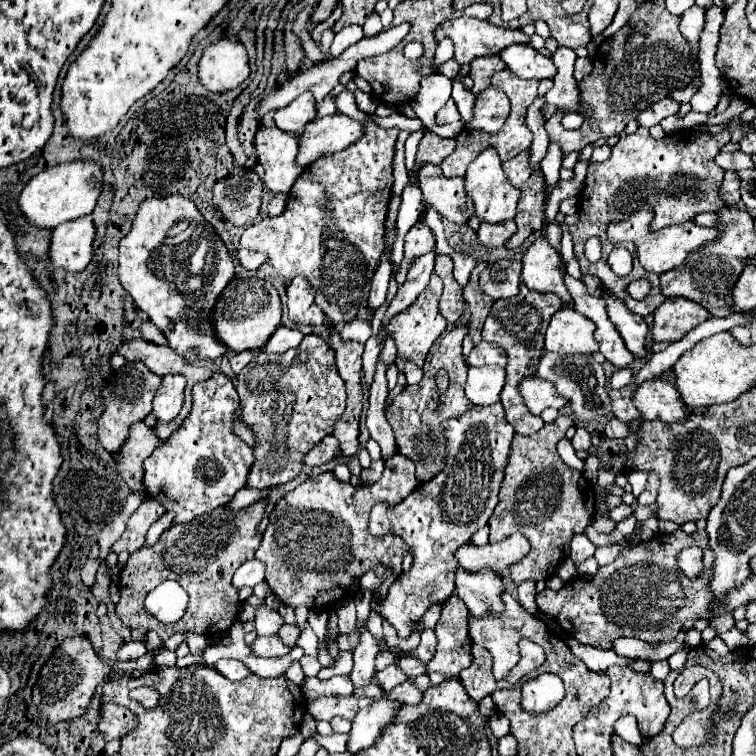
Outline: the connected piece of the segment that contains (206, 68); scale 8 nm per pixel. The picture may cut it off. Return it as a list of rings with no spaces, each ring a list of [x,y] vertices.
[[[222,38],[208,46],[200,58],[200,84],[214,94],[240,86],[248,76],[248,54],[240,42],[232,42],[230,38]]]

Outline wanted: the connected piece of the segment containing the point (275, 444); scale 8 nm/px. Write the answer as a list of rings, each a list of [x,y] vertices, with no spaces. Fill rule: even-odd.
[[[316,334],[304,336],[302,344],[296,350],[288,350],[284,354],[256,352],[254,360],[238,374],[236,390],[242,404],[242,418],[250,428],[254,428],[256,434],[256,462],[248,476],[248,488],[272,488],[294,480],[302,472],[306,452],[314,448],[314,444],[318,444],[324,436],[332,434],[336,420],[346,408],[344,380],[338,374],[334,350],[326,344],[322,336]]]

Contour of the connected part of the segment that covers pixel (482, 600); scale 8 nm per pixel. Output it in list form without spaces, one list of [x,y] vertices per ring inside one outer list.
[[[458,568],[456,572],[456,592],[458,598],[466,604],[472,616],[490,616],[502,612],[502,576],[482,568],[482,572],[466,572]]]

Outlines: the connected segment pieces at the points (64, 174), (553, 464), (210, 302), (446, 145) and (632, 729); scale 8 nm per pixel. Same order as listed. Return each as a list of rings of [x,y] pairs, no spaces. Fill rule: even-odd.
[[[74,160],[66,164],[58,164],[54,168],[46,168],[44,172],[36,174],[26,188],[22,190],[18,204],[28,222],[36,228],[56,228],[62,222],[74,220],[84,214],[92,214],[96,200],[102,192],[104,178],[102,166],[96,160]]]
[[[558,416],[556,422],[544,424],[532,436],[514,436],[510,462],[506,466],[506,476],[500,488],[500,502],[488,520],[488,526],[490,542],[500,542],[514,532],[522,532],[532,544],[532,550],[522,561],[510,568],[516,584],[554,576],[558,562],[568,558],[572,536],[584,532],[594,518],[596,500],[592,484],[584,478],[582,472],[566,466],[556,450],[556,444],[564,438],[570,426],[574,426],[574,418]]]
[[[166,196],[166,198],[152,198],[140,206],[132,230],[128,236],[120,240],[120,266],[118,266],[118,280],[124,290],[132,296],[134,304],[156,324],[164,334],[174,332],[174,320],[182,320],[182,356],[196,352],[198,358],[216,360],[228,354],[226,346],[218,340],[212,324],[212,310],[218,302],[218,296],[226,288],[226,284],[234,278],[234,262],[216,234],[214,228],[204,228],[206,220],[198,212],[196,204],[182,198],[182,196]]]
[[[426,132],[426,136],[422,138],[422,144],[418,148],[418,156],[414,162],[414,174],[418,174],[418,168],[422,164],[440,164],[448,154],[452,154],[456,148],[456,140],[454,138],[440,138],[432,132]]]
[[[630,716],[620,718],[620,720],[614,724],[614,728],[616,728],[616,734],[618,734],[622,740],[626,740],[626,742],[630,742],[630,744],[634,744],[634,746],[640,746],[642,740],[644,740],[642,734],[638,732],[638,728],[636,728],[636,720],[630,718]]]

